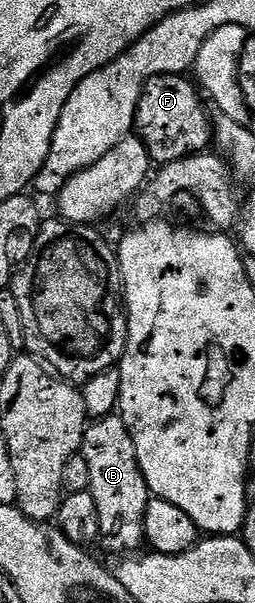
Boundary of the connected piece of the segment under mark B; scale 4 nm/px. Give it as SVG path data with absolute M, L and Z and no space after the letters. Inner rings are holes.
M121 416L99 417L86 424L79 455L87 459L87 467L91 469L89 494L95 499L99 511L100 544L120 555L136 554L140 550L137 548L146 544L145 516L151 494L135 455L135 443Z

